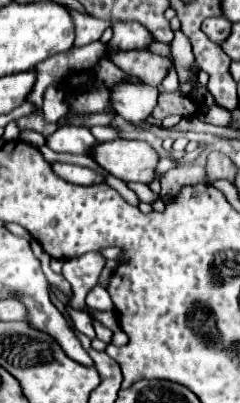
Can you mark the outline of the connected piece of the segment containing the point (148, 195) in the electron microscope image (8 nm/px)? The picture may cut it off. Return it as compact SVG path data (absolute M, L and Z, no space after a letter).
M128 183L128 187L130 189L134 189L136 191L136 195L140 197L140 201L144 201L144 203L148 203L148 205L152 205L154 201L158 201L160 199L160 195L158 193L154 193L148 185L140 185L140 183Z

